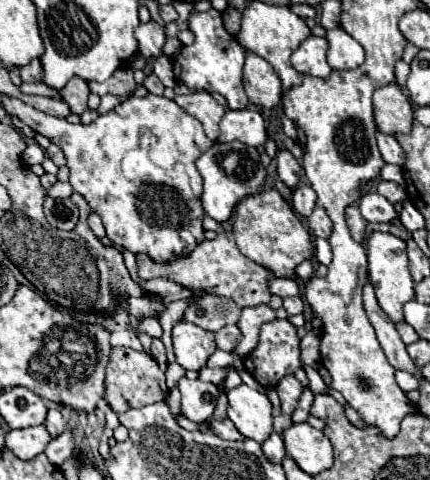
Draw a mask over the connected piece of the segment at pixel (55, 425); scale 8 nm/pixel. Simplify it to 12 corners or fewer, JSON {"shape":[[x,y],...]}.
{"shape":[[56,407],[48,409],[44,427],[52,437],[66,429],[62,413]]}

